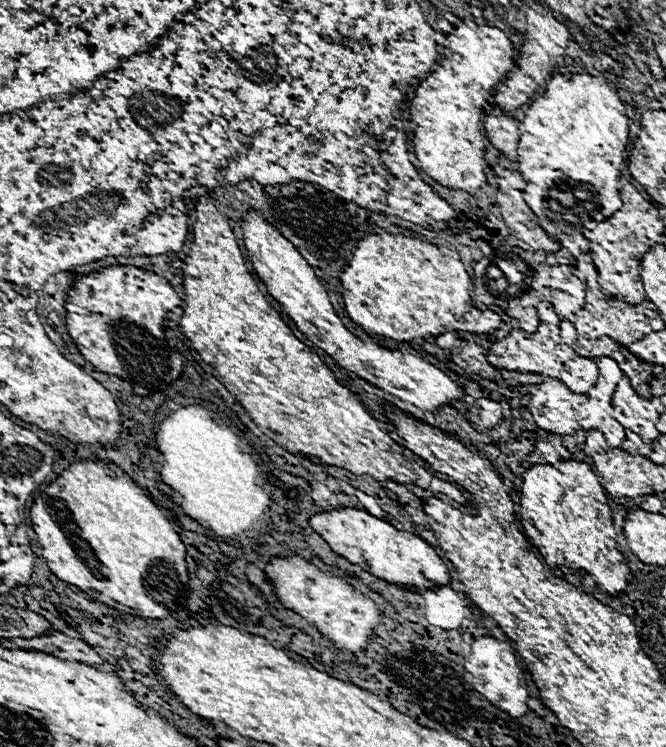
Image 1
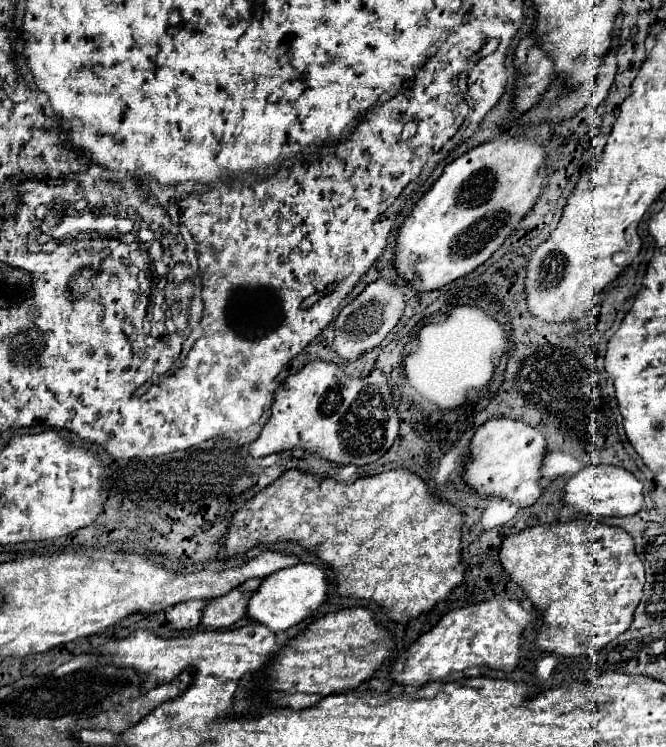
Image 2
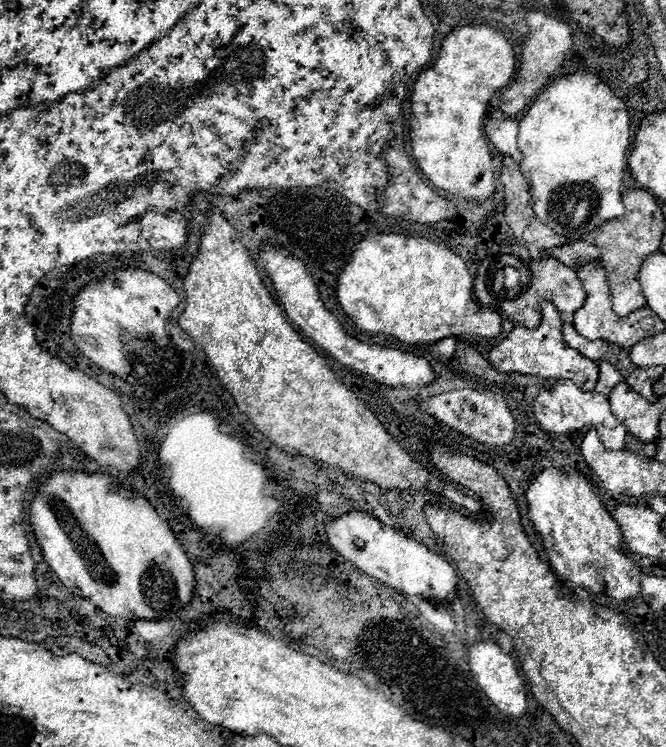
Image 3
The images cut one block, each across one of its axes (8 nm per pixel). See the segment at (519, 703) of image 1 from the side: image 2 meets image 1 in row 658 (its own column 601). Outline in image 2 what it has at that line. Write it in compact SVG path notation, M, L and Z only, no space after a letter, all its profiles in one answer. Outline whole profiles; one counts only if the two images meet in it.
M588 466L572 476L564 488L564 502L594 516L634 516L642 508L642 482L620 466Z

